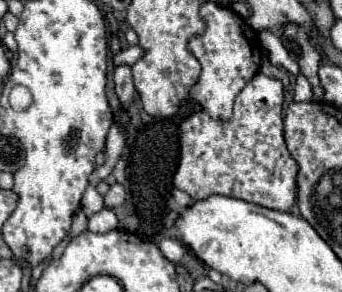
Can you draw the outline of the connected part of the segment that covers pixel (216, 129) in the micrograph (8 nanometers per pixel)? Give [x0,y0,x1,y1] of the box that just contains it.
[174,73,298,211]

